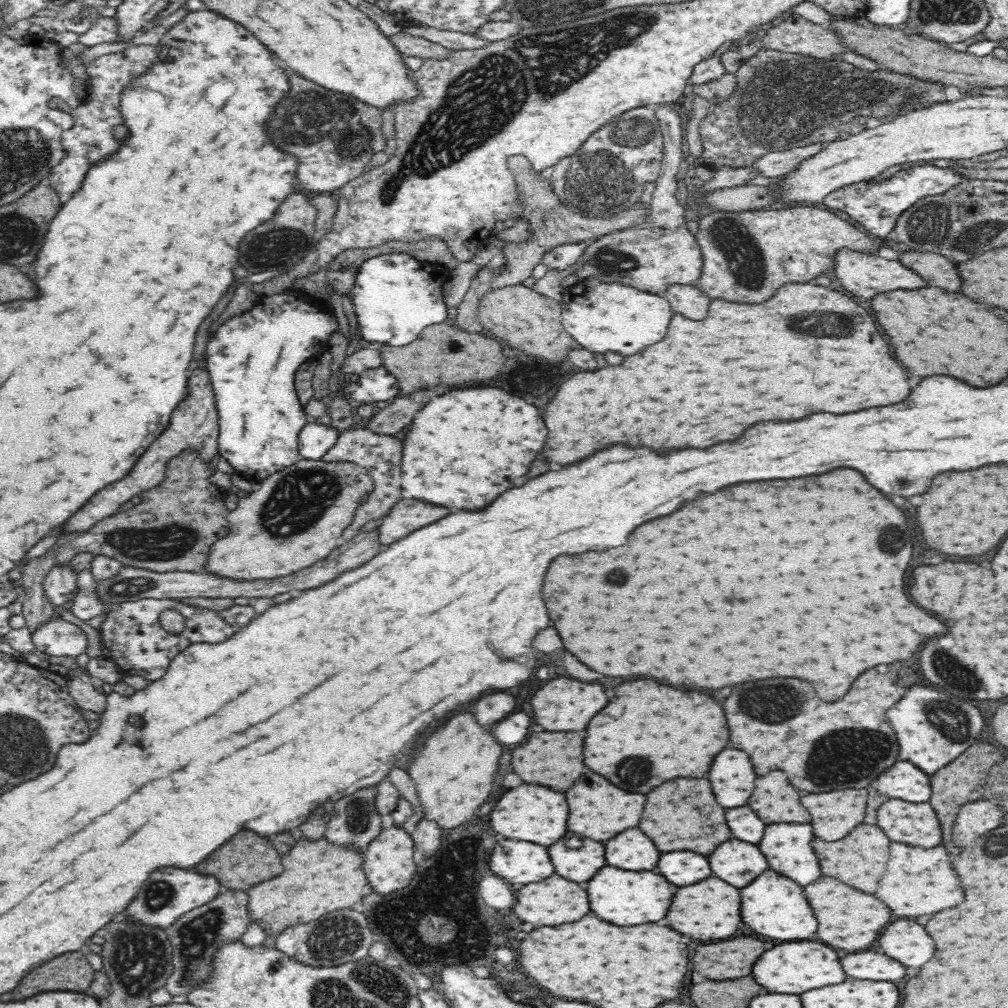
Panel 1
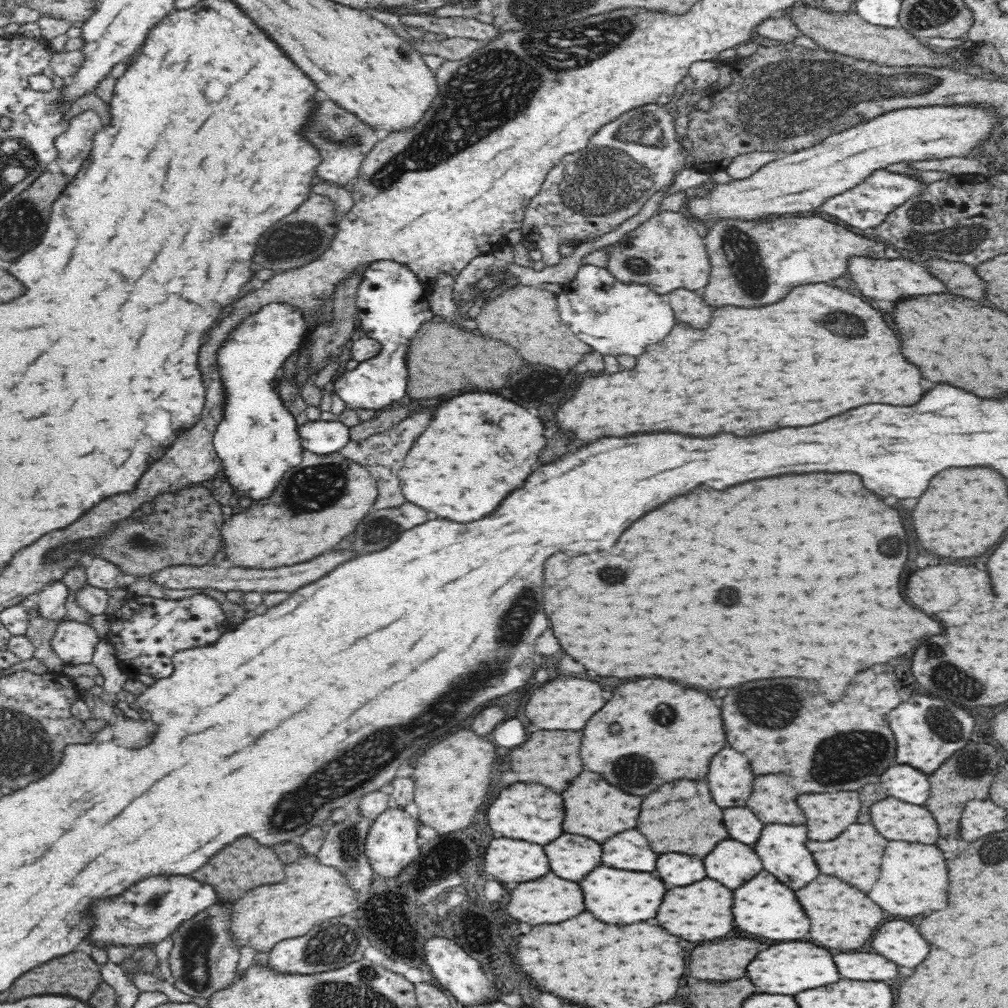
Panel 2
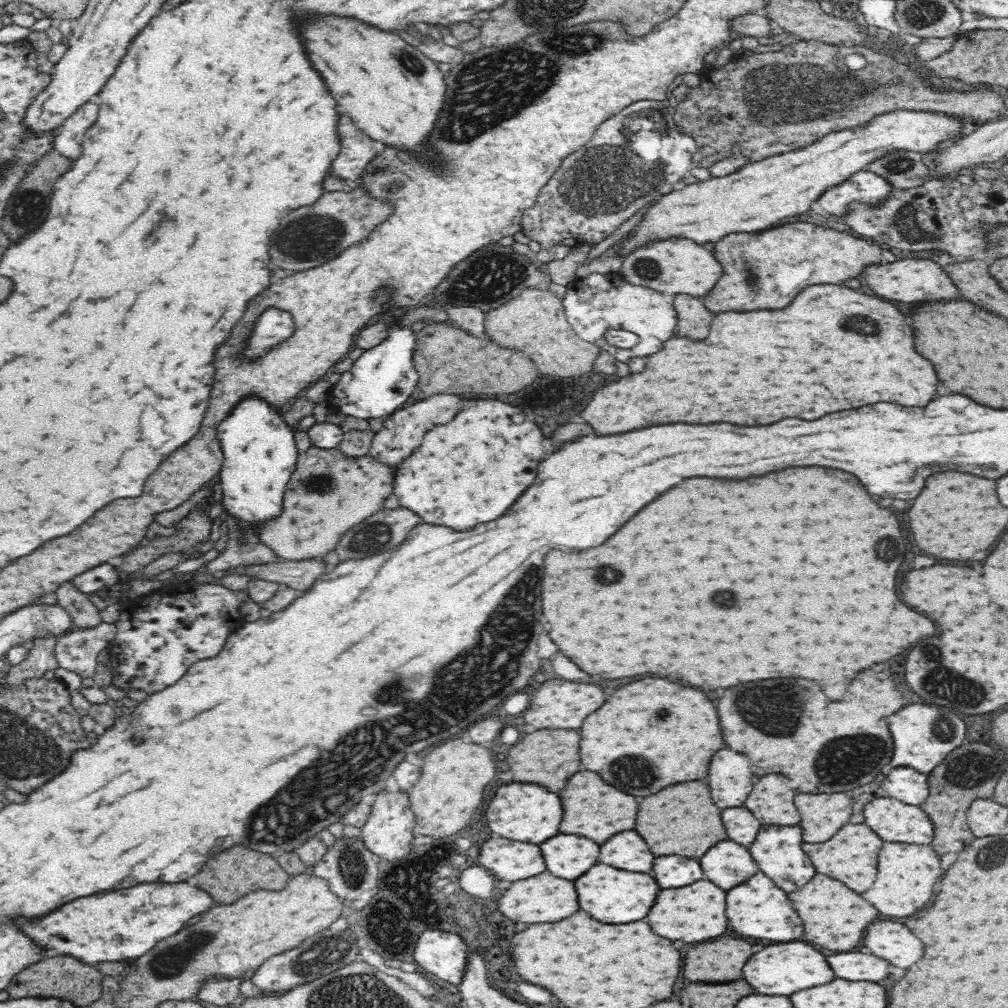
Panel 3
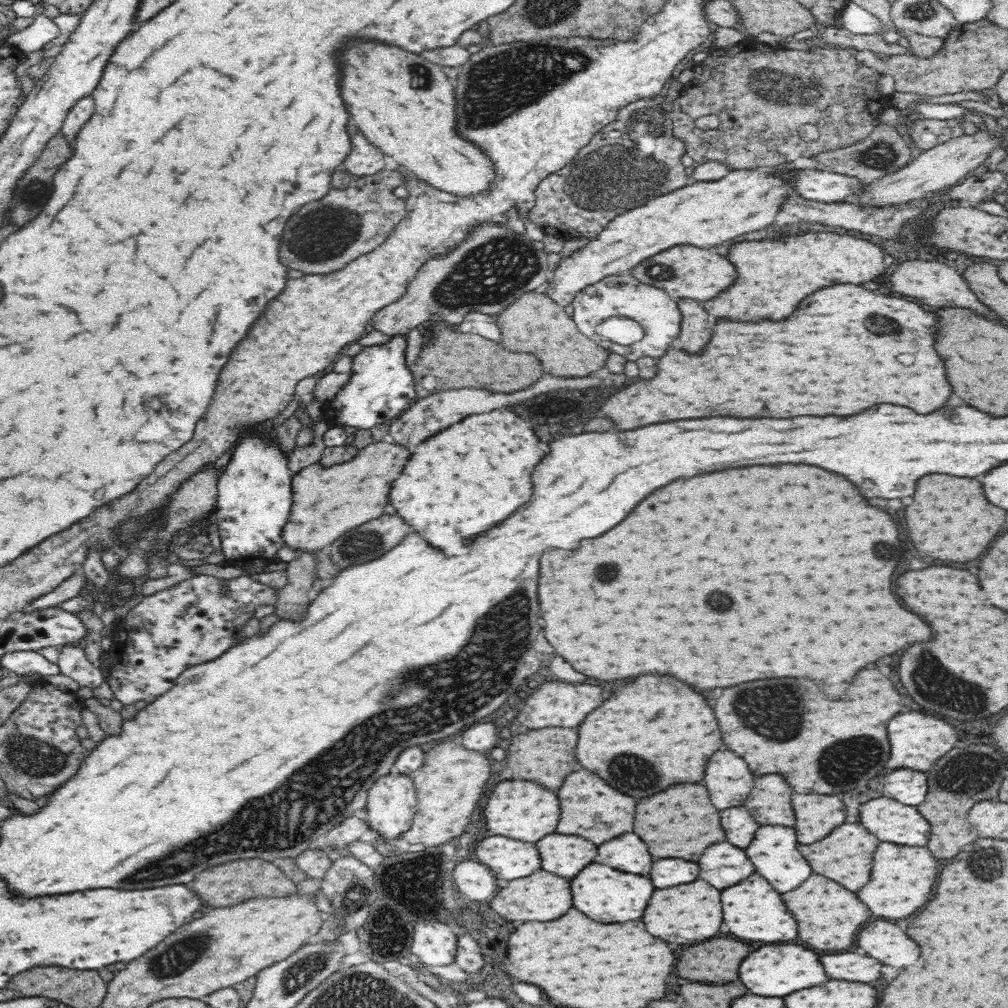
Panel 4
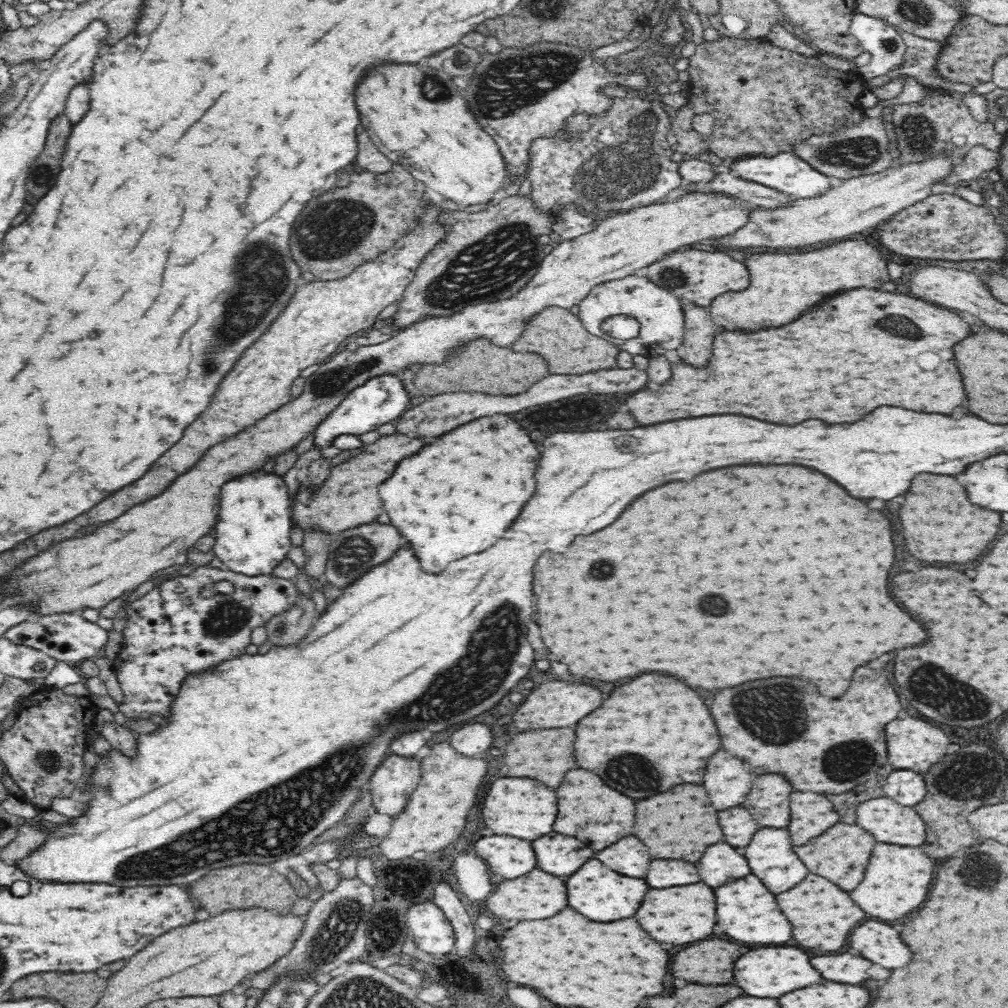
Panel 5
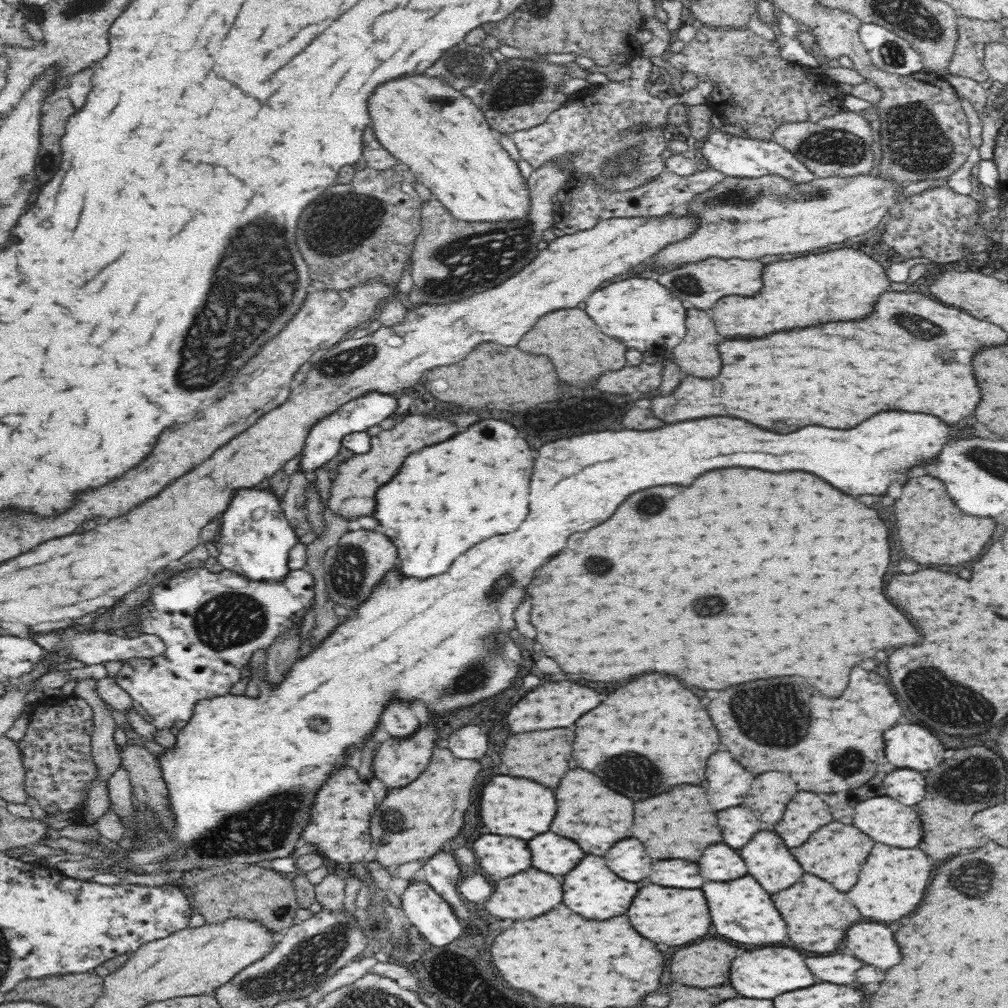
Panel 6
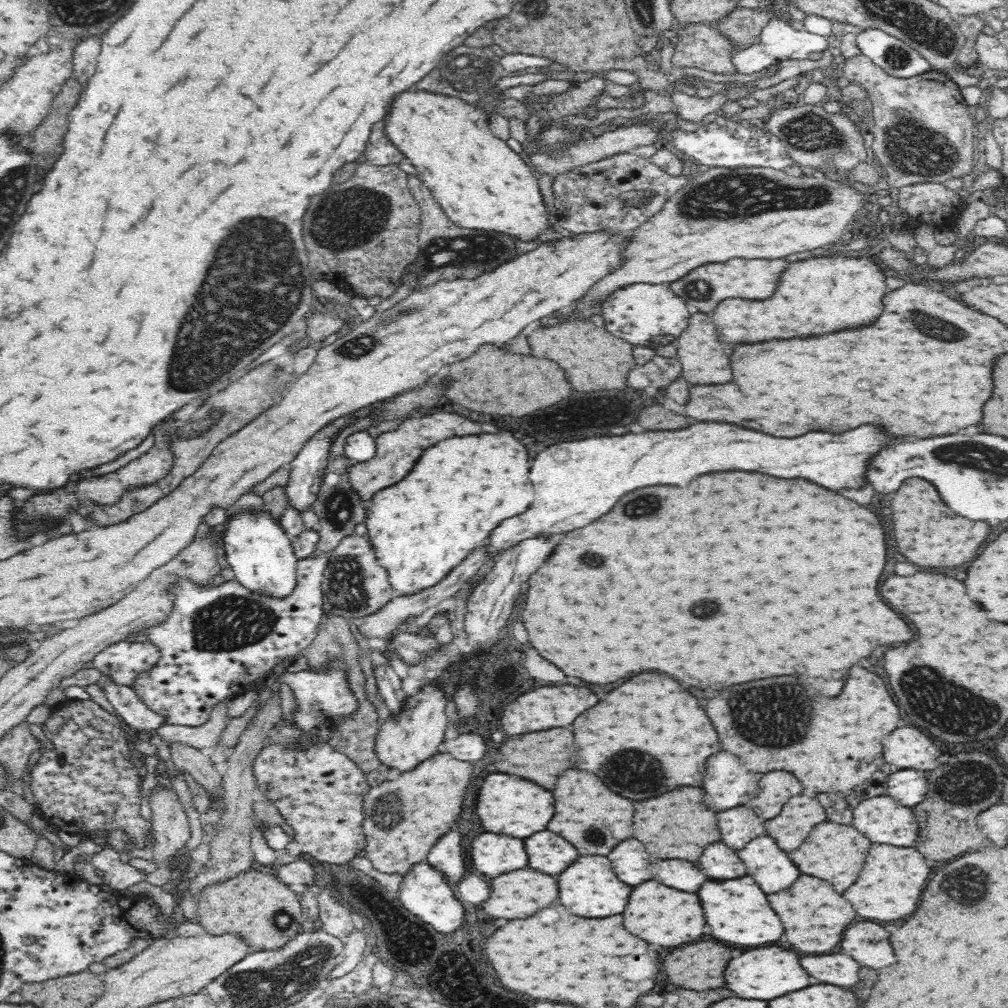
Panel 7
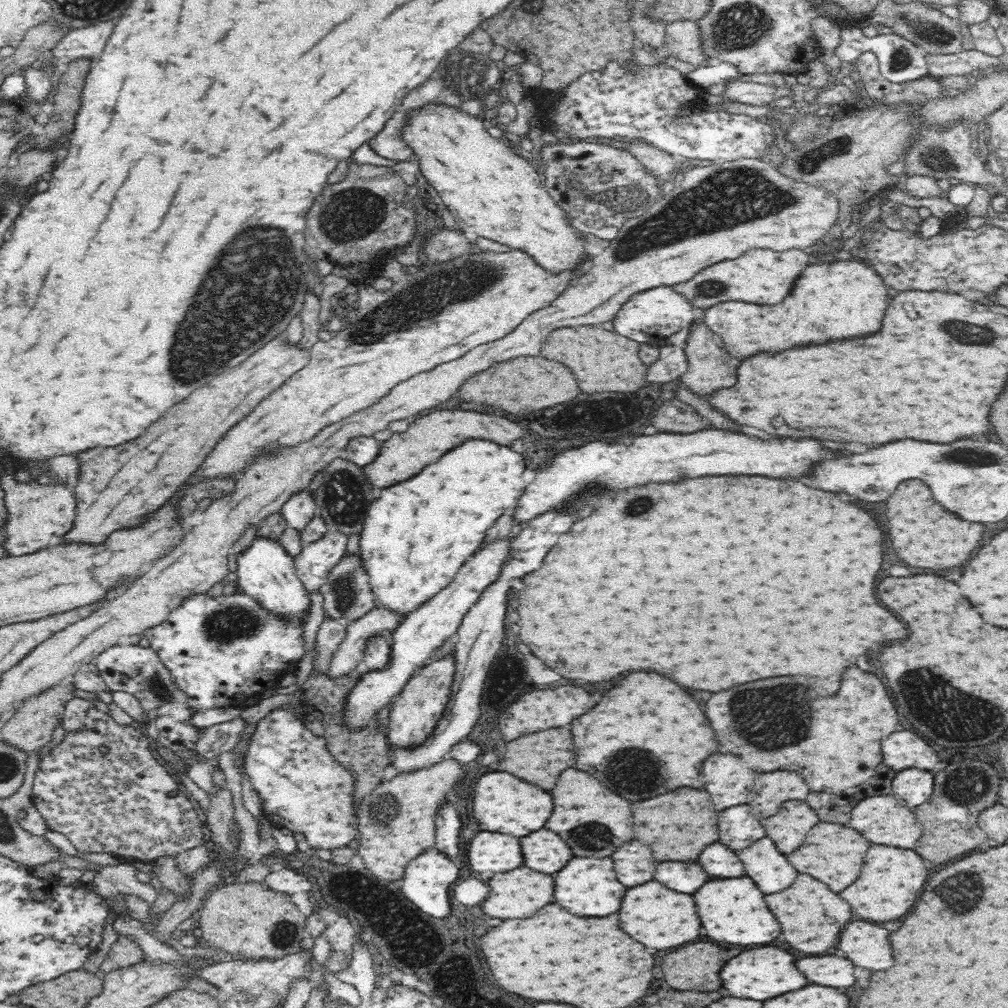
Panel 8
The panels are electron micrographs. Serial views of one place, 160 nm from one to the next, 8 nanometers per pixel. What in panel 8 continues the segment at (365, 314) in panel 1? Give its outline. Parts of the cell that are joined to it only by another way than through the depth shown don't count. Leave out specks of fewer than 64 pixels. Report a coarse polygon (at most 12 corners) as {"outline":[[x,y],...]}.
{"outline":[[306,490],[292,496],[281,515],[299,534],[317,511]]}

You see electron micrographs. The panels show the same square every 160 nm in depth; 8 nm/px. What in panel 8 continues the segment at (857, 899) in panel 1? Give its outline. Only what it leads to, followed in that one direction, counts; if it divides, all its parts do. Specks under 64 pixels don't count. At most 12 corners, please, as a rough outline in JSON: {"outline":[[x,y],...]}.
{"outline":[[800,874],[766,896],[794,950],[834,948],[846,900]]}

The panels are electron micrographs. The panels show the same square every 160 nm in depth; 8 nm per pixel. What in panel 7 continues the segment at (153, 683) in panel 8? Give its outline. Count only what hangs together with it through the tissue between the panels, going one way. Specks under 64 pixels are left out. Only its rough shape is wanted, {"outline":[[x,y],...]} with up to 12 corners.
{"outline":[[120,641],[92,668],[108,683],[134,689],[159,658],[148,641]]}

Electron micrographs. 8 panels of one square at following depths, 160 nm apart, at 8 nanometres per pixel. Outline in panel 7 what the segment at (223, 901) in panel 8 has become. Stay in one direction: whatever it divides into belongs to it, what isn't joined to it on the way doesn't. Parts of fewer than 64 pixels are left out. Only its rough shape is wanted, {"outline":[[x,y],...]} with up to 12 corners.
{"outline":[[258,866],[206,888],[195,919],[280,951],[303,932],[300,896]]}

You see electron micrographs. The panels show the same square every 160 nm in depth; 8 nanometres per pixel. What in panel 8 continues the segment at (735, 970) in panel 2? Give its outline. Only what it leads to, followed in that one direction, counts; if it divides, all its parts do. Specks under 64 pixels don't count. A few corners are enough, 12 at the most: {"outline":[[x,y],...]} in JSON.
{"outline":[[692,942],[662,960],[674,990],[714,992],[724,950]]}

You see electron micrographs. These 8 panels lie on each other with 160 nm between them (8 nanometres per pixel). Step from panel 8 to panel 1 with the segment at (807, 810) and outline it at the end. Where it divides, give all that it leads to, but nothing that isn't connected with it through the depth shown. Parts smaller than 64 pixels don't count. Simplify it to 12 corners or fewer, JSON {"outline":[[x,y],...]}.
{"outline":[[866,790],[802,796],[814,836],[840,840],[864,820]]}

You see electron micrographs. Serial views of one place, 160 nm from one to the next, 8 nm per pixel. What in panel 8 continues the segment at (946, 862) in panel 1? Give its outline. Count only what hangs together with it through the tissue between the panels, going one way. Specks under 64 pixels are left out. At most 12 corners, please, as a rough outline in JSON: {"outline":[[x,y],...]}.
{"outline":[[872,844],[840,896],[860,918],[910,912],[928,870],[916,852]]}

